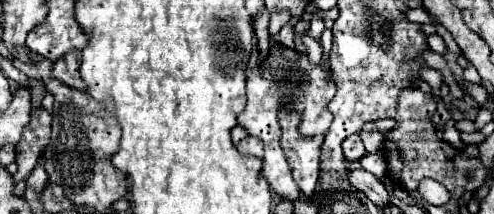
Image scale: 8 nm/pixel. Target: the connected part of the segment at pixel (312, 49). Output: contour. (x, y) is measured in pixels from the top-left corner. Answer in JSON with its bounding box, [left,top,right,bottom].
[302,33,322,63]

